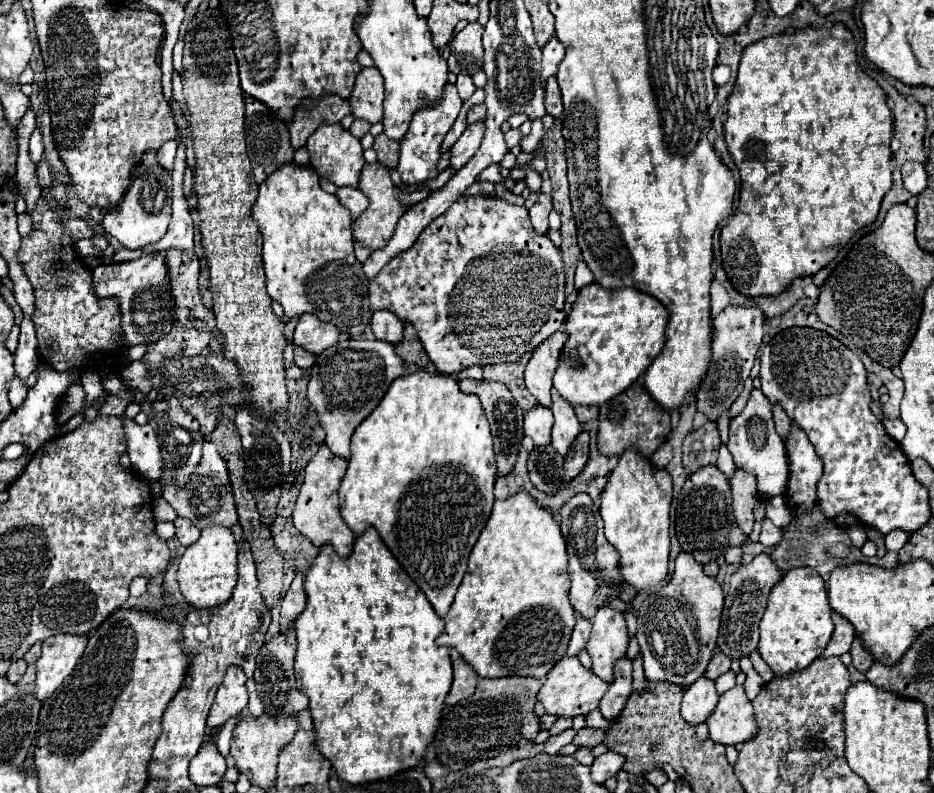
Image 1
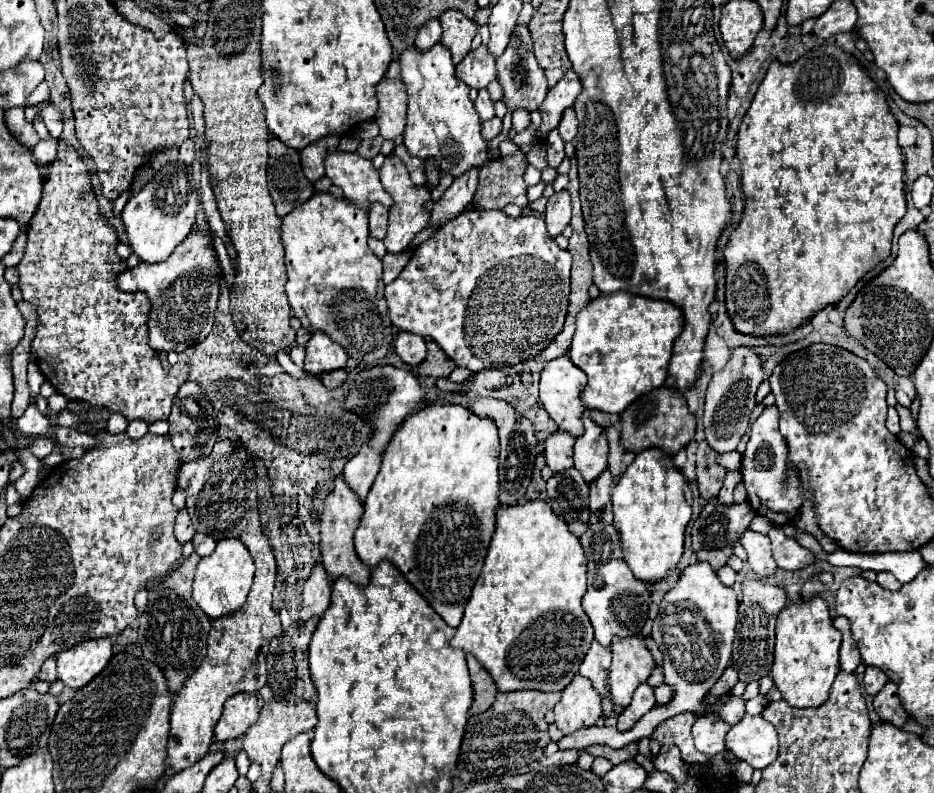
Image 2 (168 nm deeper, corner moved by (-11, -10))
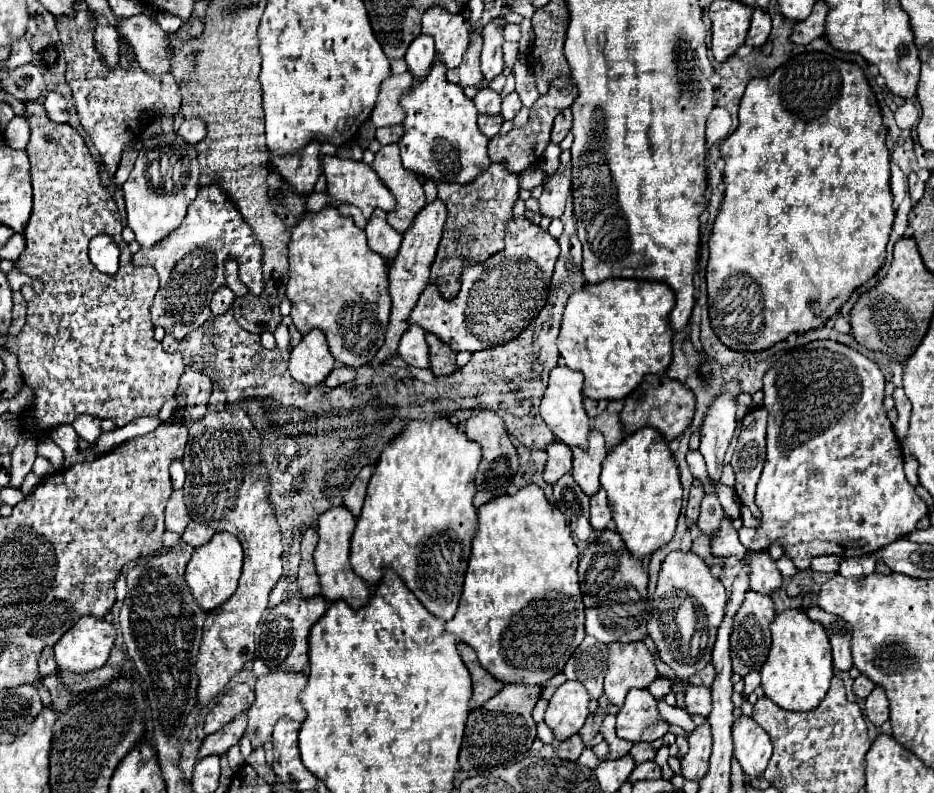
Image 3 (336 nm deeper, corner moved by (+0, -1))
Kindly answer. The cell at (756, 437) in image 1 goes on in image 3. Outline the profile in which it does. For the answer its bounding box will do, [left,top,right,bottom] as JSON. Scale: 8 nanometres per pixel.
[731,407,767,519]

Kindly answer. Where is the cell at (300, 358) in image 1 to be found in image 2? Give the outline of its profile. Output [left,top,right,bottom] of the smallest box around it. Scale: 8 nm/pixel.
[320,370,348,388]

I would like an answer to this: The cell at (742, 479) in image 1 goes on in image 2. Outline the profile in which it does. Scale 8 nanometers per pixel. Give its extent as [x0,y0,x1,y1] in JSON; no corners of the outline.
[740,530,776,576]

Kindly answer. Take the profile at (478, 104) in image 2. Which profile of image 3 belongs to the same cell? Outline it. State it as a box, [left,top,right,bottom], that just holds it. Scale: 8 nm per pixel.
[473,89,501,115]

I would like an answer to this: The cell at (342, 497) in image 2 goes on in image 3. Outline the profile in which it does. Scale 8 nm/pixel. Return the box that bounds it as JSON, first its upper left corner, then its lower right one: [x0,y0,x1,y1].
[315,507,371,607]

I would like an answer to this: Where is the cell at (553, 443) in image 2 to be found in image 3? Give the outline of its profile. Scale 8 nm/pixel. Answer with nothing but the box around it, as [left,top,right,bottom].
[543,441,573,485]

